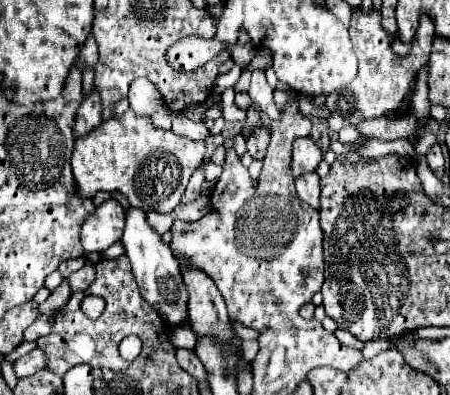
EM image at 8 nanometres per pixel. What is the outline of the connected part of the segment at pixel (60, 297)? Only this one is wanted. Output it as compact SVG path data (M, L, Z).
M63 279L63 283L49 295L49 299L39 305L41 315L55 315L57 311L63 309L63 305L69 297L71 297L71 285L67 283L67 279Z

